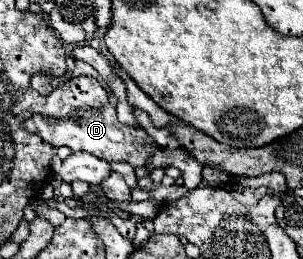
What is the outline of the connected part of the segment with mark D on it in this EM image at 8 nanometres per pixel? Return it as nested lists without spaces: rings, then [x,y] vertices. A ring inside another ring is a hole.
[[[108,92],[108,104],[102,106],[100,110],[84,110],[68,118],[46,118],[46,116],[30,116],[28,120],[22,122],[22,126],[38,134],[44,142],[52,146],[68,146],[72,152],[90,152],[98,158],[104,158],[108,162],[128,162],[134,168],[146,166],[146,156],[150,158],[156,150],[158,144],[152,140],[152,136],[146,134],[144,128],[140,126],[126,126],[120,124],[116,118],[116,96]],[[148,136],[148,144],[146,144]],[[148,150],[148,154],[146,154]]]

